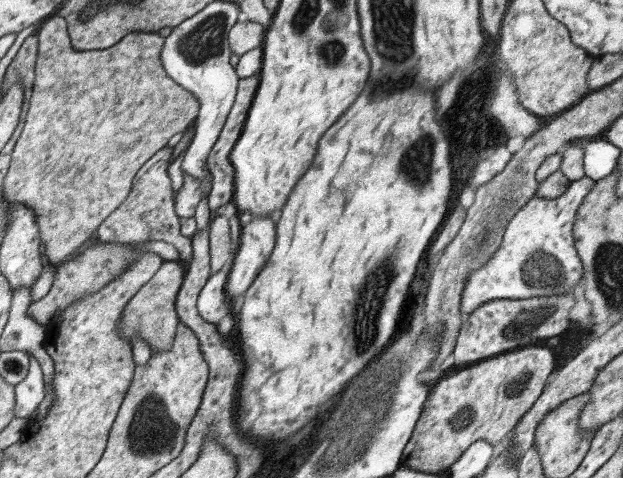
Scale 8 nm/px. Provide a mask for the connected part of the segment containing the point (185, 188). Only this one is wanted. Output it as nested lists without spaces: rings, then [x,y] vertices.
[[[183,171],[184,183],[174,199],[176,214],[182,219],[194,217],[197,205],[208,197],[212,188],[211,175],[207,182],[192,179]]]

